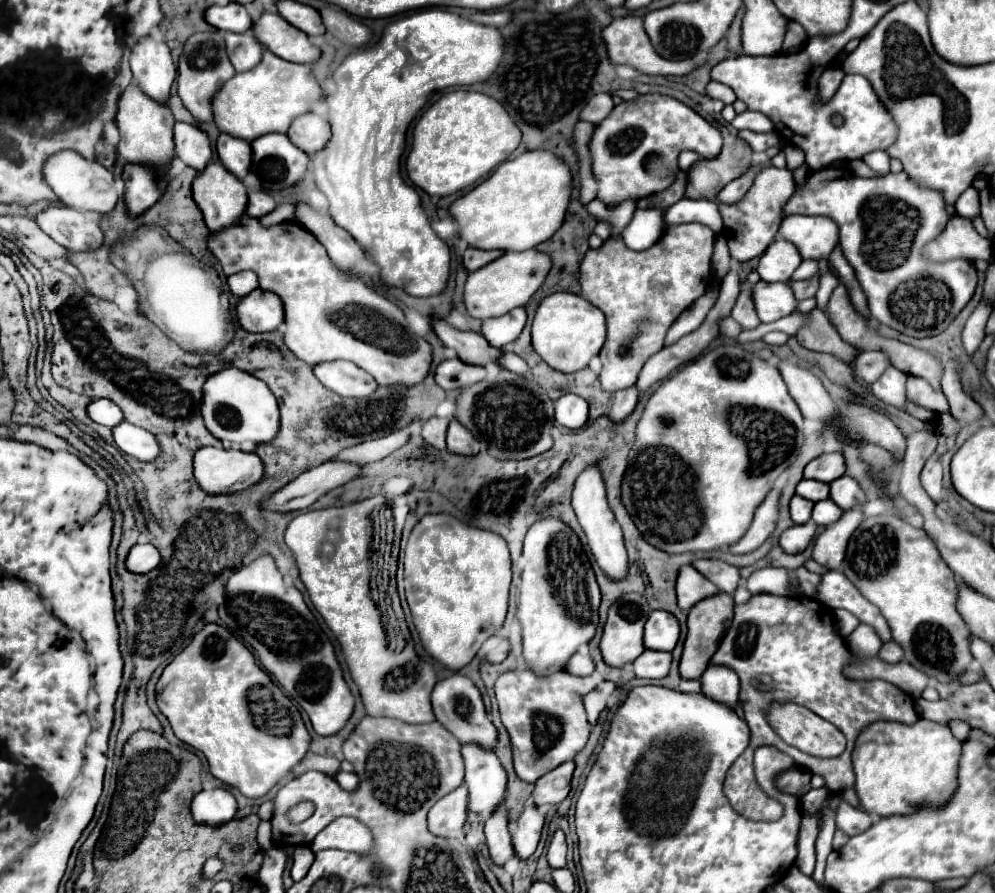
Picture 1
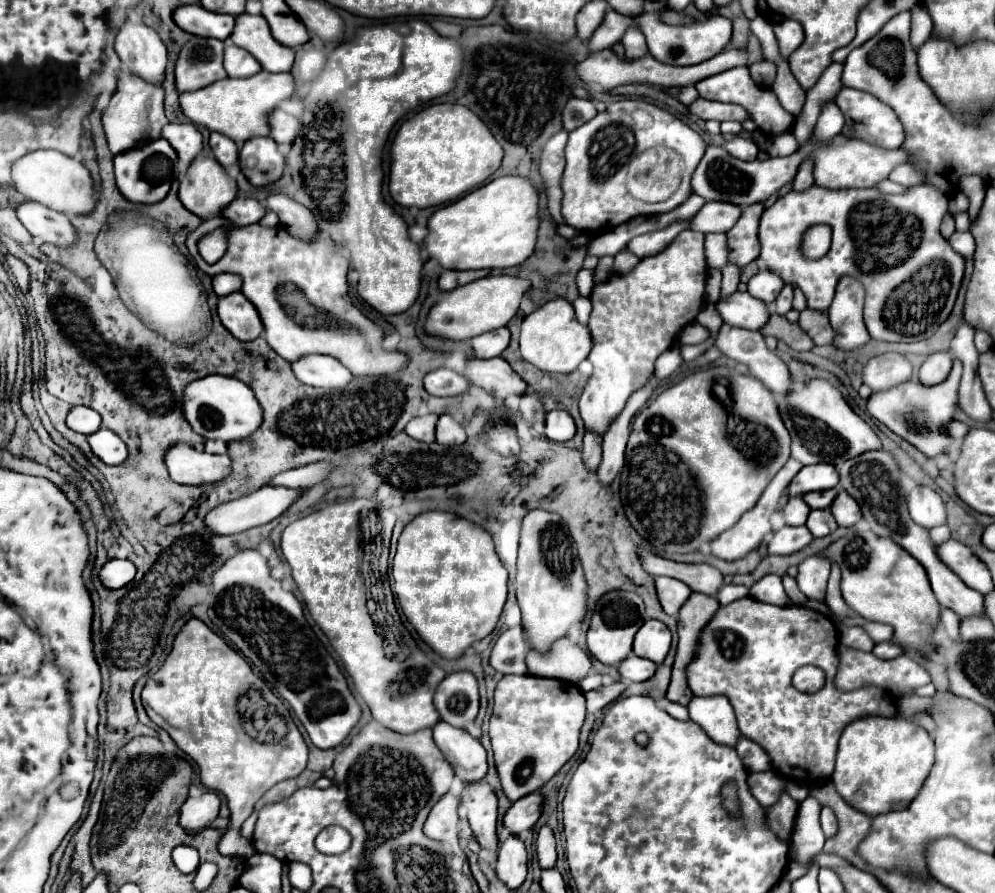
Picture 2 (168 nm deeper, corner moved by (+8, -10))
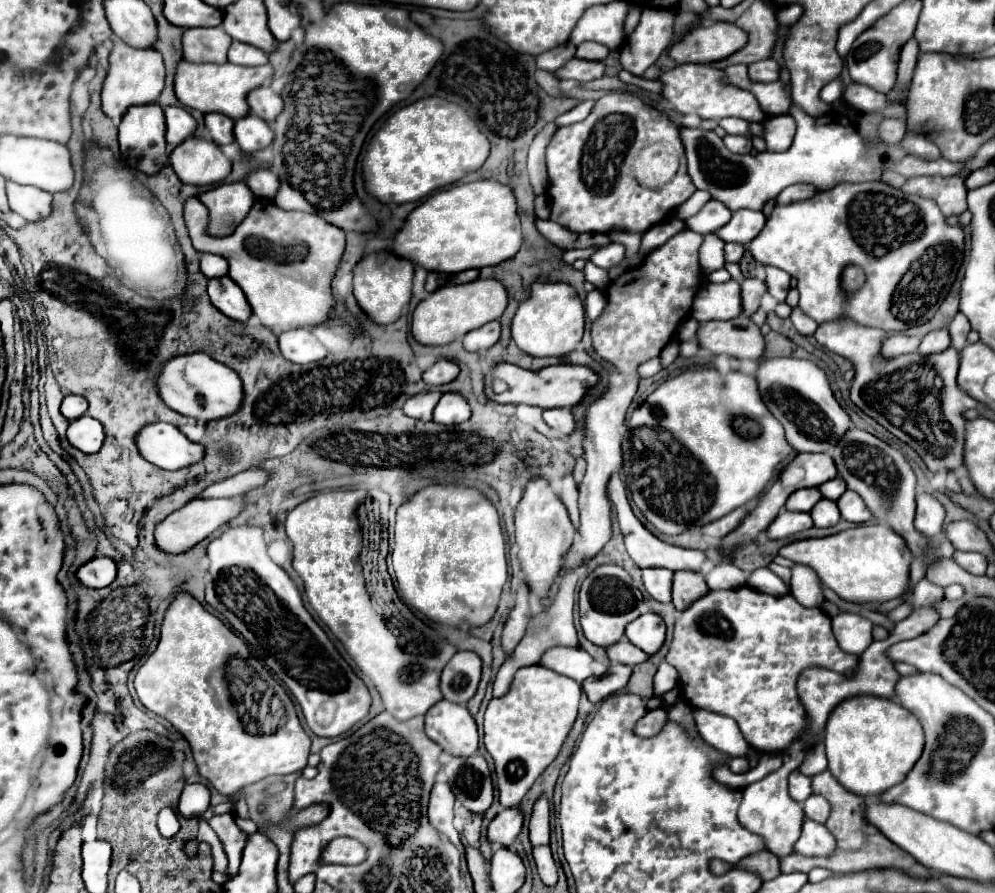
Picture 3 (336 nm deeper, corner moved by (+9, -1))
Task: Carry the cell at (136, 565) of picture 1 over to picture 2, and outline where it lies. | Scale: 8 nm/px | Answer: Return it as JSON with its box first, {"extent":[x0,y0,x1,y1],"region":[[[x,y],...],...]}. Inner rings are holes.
{"extent":[100,559,136,589],"region":[[[112,559],[100,569],[100,581],[106,589],[120,589],[132,581],[136,567],[128,559]]]}

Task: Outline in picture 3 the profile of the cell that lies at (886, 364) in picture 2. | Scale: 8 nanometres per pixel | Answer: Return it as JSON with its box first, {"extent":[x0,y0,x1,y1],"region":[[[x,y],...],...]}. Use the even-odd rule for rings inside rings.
{"extent":[881,334,919,358],"region":[[[895,334],[891,338],[887,338],[883,342],[883,348],[881,348],[881,356],[883,358],[895,358],[895,356],[903,356],[903,354],[911,354],[917,350],[919,346],[919,338],[915,336],[903,336],[903,334]]]}

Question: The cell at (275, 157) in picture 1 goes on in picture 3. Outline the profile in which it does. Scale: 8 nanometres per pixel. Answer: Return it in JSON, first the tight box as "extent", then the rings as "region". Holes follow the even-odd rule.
{"extent":[235,116,273,154],"region":[[[245,116],[235,122],[235,142],[241,146],[245,154],[253,154],[257,150],[263,150],[271,146],[273,132],[269,124],[263,124],[259,116]]]}

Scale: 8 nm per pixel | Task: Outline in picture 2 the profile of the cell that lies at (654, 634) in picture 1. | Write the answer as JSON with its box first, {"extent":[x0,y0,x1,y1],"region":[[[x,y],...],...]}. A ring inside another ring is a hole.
{"extent":[634,619,670,665],"region":[[[656,619],[646,621],[634,637],[634,653],[660,665],[670,649],[670,629]]]}

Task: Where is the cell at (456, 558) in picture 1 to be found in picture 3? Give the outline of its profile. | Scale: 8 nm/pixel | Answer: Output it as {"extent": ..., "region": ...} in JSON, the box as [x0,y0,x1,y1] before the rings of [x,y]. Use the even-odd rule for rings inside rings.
{"extent":[391,486,507,628],"region":[[[427,486],[399,506],[391,560],[405,604],[451,628],[465,622],[487,624],[507,582],[505,540],[497,510],[475,488]]]}

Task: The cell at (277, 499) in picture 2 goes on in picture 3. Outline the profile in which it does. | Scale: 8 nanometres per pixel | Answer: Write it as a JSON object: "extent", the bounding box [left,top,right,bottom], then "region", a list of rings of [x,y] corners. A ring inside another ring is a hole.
{"extent":[155,498,243,554],"region":[[[195,498],[187,506],[183,506],[181,510],[167,516],[155,528],[157,546],[163,548],[165,552],[171,552],[171,554],[185,552],[191,546],[195,546],[197,542],[201,542],[203,538],[207,538],[209,534],[213,534],[217,528],[221,528],[223,524],[227,524],[235,516],[239,516],[239,510],[243,510],[243,498],[213,498],[213,500],[197,500]]]}

